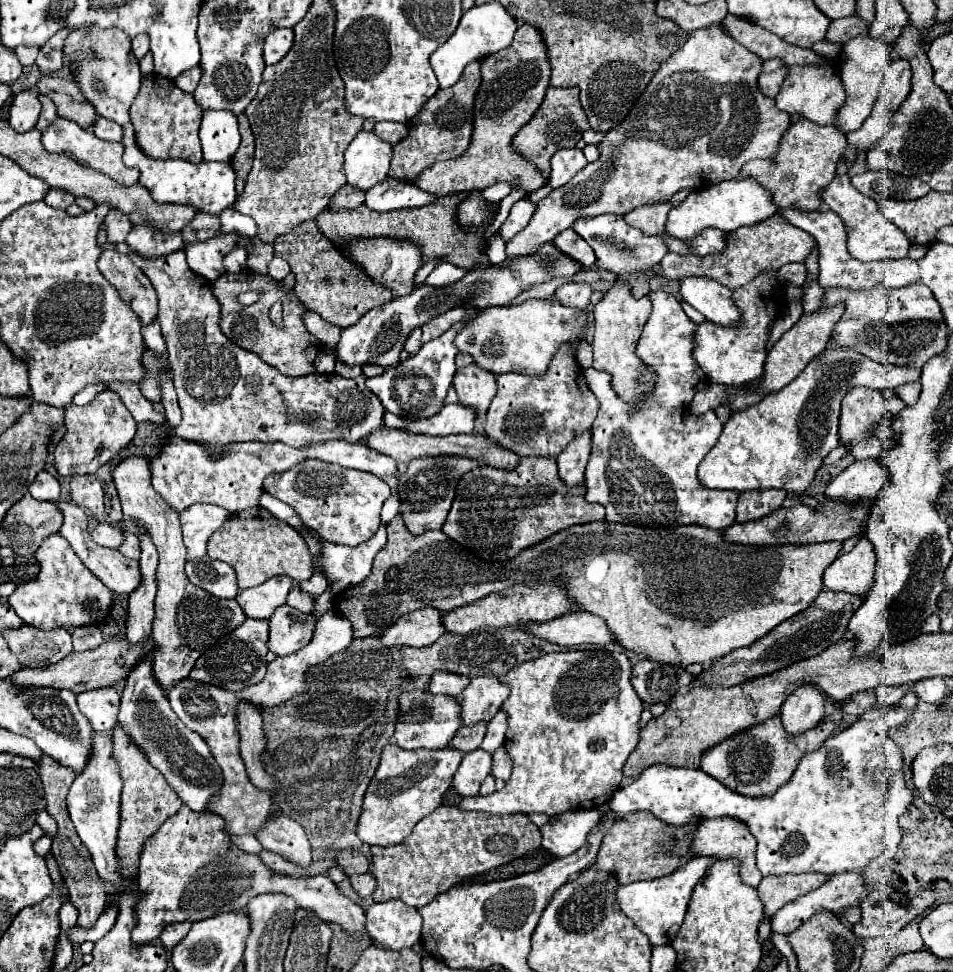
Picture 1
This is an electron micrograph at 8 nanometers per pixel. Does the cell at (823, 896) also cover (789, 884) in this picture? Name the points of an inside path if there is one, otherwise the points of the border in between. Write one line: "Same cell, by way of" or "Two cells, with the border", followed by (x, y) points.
Two cells, with the border (771, 916), (776, 914), (782, 907), (785, 907), (790, 901), (794, 901), (794, 899), (821, 887), (826, 881), (830, 880), (831, 876)

